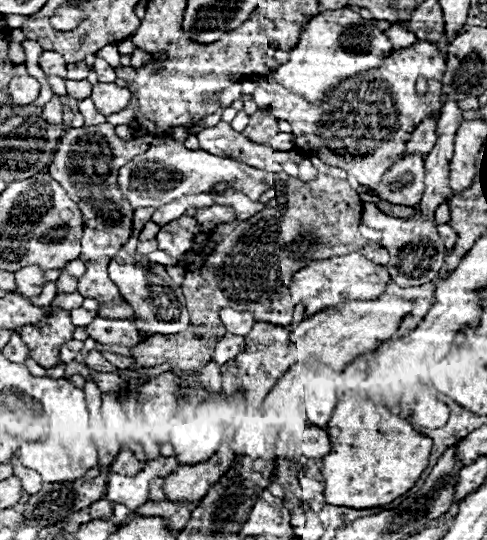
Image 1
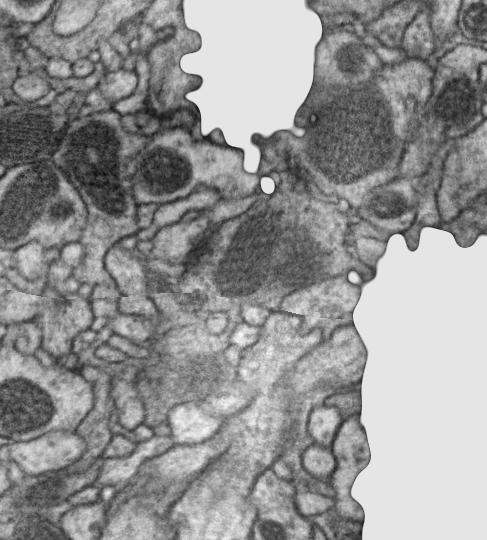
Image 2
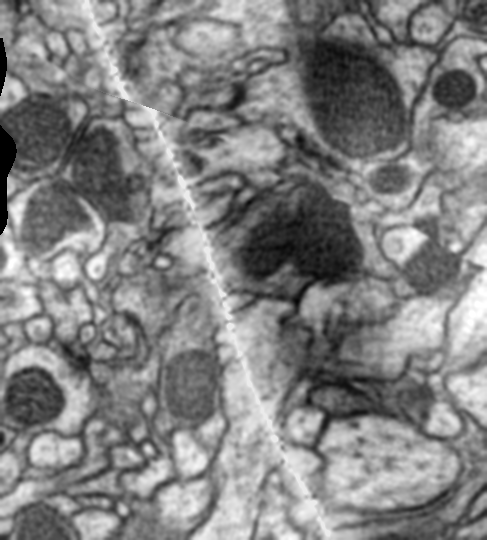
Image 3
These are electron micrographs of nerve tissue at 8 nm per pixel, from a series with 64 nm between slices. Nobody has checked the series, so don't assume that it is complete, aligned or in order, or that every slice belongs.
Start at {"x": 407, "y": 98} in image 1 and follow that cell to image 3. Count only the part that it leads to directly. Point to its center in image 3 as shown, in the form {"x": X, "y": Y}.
{"x": 348, "y": 105}

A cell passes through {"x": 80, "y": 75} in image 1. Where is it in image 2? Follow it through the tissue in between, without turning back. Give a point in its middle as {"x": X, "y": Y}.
{"x": 83, "y": 68}

